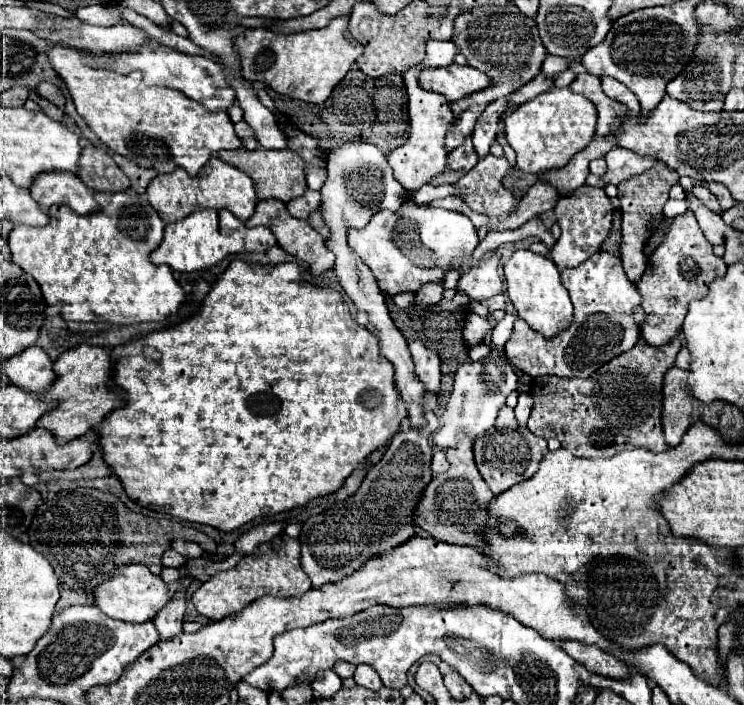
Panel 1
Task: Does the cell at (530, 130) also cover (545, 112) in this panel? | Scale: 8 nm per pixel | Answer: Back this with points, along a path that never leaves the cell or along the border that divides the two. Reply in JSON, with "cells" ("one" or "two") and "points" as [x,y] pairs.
{"cells":"one","points":[[539,122]]}

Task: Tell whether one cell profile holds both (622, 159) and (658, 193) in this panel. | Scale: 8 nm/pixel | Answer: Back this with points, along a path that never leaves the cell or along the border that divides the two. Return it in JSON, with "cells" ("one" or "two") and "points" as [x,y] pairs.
{"cells":"two","points":[[618,186],[620,183],[630,179],[630,177],[648,171],[654,165],[655,160]]}

